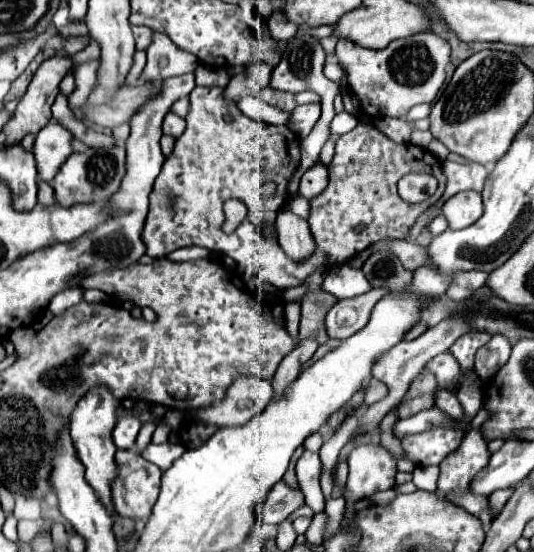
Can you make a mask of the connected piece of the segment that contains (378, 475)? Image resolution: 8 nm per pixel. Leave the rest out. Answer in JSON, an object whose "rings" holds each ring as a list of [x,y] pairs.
{"rings":[[[359,445],[349,455],[346,507],[395,485],[395,459],[381,445]]]}

